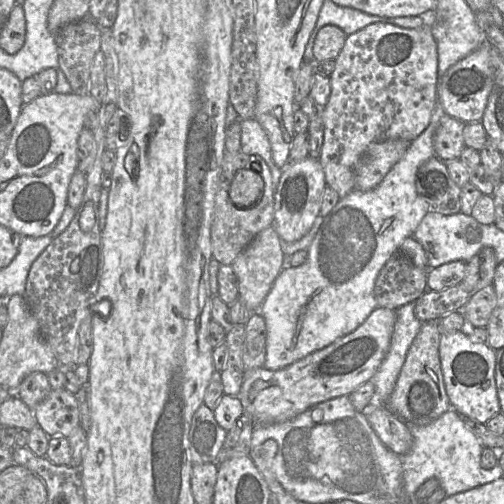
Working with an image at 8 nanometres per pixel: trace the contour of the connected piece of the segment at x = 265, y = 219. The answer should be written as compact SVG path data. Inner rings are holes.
M225 150L220 178L215 195L215 207L211 223L212 258L223 265L231 265L235 258L250 242L267 227L274 226L274 186L269 167L259 155L247 155L239 151L228 153ZM240 169L258 173L264 182L264 193L259 203L251 208L238 208L229 197L231 182Z

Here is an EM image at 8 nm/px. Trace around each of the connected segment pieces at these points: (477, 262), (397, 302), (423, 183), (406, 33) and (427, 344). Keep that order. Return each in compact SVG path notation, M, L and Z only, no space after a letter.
M483 247L466 266L466 275L462 281L463 287L471 295L483 288L493 285L498 263L492 247Z
M401 251L395 252L375 281L377 306L397 310L415 302L428 290L427 276L427 270L417 267Z
M437 156L418 168L415 185L430 212L452 215L461 211L461 188L452 180L446 163Z
M389 23L370 24L346 37L345 44L335 59L335 67L329 78L331 93L322 113L324 139L319 161L325 174L327 186L335 190L341 199L355 189L356 170L359 162L373 142L382 139L403 139L412 142L429 125L438 97L438 51L437 43L432 35L432 27L407 29Z
M436 322L422 324L408 350L395 388L384 405L407 425L428 425L451 408L439 357L440 336Z

